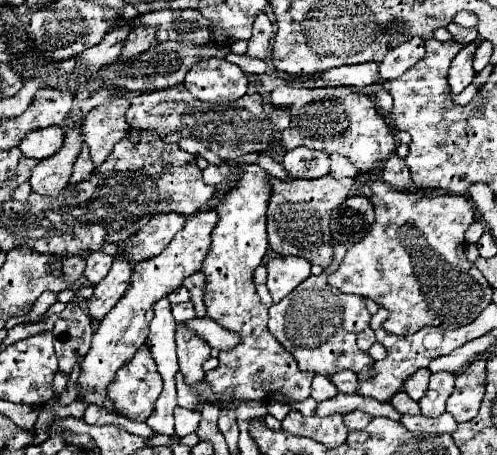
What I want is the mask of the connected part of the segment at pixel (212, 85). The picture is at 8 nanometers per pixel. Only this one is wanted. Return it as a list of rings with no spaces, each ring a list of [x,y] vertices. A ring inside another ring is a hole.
[[[201,60],[185,76],[185,88],[203,102],[221,104],[239,100],[247,92],[247,78],[227,60]]]

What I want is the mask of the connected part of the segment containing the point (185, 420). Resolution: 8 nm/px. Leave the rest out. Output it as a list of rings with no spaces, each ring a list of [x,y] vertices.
[[[181,406],[175,408],[175,434],[177,436],[187,436],[191,432],[195,432],[195,428],[199,426],[201,416],[195,410],[185,410]]]

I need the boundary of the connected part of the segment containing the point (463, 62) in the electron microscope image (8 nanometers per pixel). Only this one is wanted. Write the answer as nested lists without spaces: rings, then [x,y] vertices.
[[[473,42],[459,50],[459,54],[453,58],[451,68],[449,68],[449,88],[453,94],[459,94],[465,86],[471,84],[475,70],[473,70],[473,54],[479,42]]]

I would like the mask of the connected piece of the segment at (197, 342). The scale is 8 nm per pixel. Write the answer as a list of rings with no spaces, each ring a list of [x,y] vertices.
[[[181,322],[177,324],[175,332],[177,342],[177,358],[179,358],[179,372],[185,376],[185,384],[193,386],[203,382],[203,362],[209,358],[209,346],[195,336],[195,332],[187,330]]]

